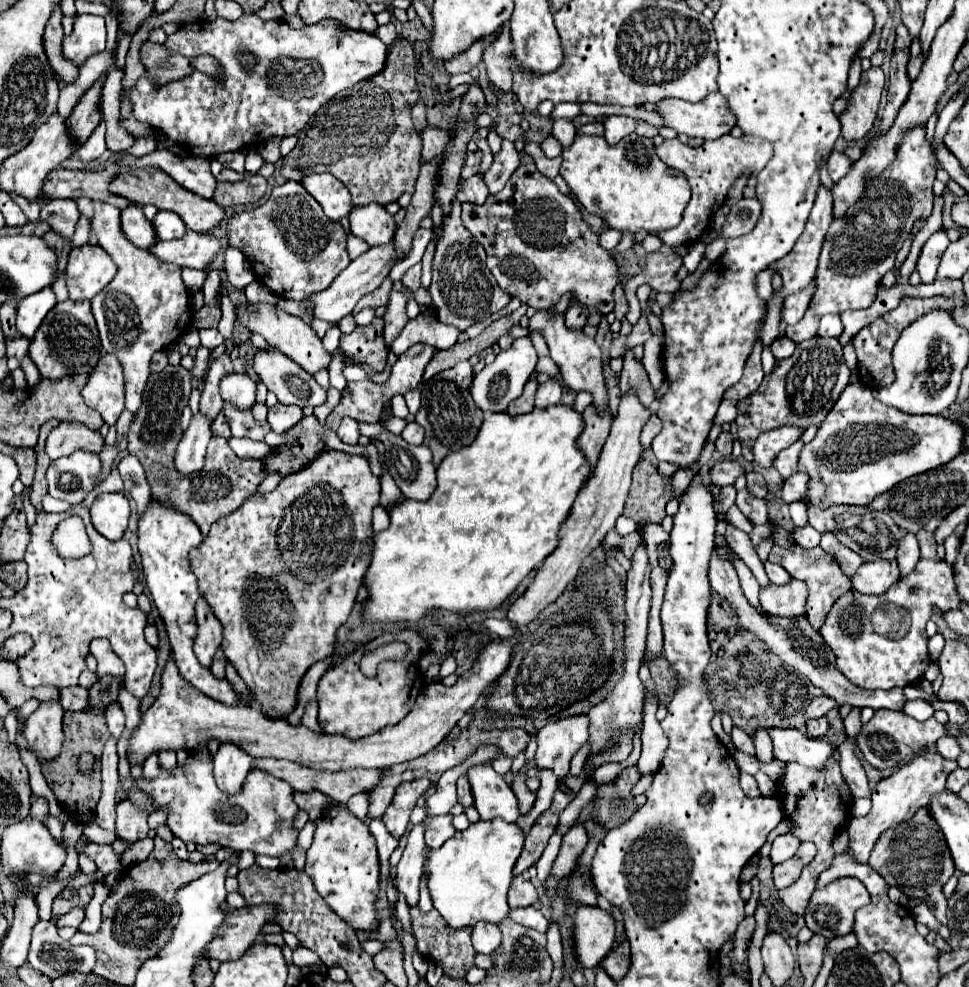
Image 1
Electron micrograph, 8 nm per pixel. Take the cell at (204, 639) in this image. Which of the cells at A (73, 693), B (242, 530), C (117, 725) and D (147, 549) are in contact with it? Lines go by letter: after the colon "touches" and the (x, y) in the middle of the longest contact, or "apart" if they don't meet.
A: apart
B: touches (214, 615)
C: apart
D: touches (195, 636)

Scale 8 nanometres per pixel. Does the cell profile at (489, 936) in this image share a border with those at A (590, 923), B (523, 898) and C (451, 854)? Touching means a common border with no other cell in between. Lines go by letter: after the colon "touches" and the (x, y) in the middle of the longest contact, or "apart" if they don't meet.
A: apart
B: apart
C: touches (486, 921)

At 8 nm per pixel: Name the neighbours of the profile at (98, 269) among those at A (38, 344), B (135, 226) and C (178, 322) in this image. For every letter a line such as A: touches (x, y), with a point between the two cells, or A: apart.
A: touches (79, 299)
B: apart
C: touches (113, 262)

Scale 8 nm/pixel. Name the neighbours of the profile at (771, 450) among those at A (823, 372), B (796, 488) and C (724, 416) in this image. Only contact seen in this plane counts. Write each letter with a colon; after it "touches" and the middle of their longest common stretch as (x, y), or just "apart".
A: touches (777, 427)
B: apart
C: apart

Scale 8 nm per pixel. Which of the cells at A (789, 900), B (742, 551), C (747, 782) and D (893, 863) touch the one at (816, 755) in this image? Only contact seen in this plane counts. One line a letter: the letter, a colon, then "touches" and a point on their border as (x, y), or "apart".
A: touches (812, 768)
B: apart
C: apart
D: apart

